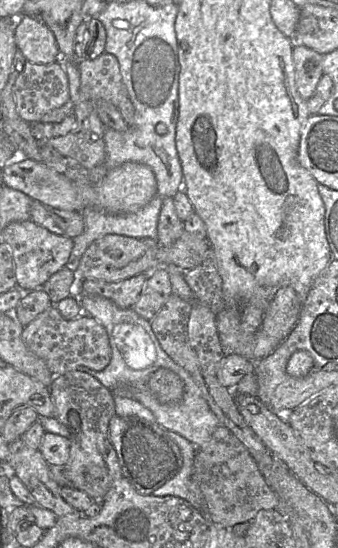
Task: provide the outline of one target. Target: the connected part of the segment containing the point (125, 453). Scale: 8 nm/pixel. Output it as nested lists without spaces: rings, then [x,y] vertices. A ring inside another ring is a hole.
[[[114,415],[109,423],[109,436],[118,456],[123,477],[141,495],[153,492],[172,480],[181,470],[183,458],[178,445],[156,421],[149,422],[138,416]]]

